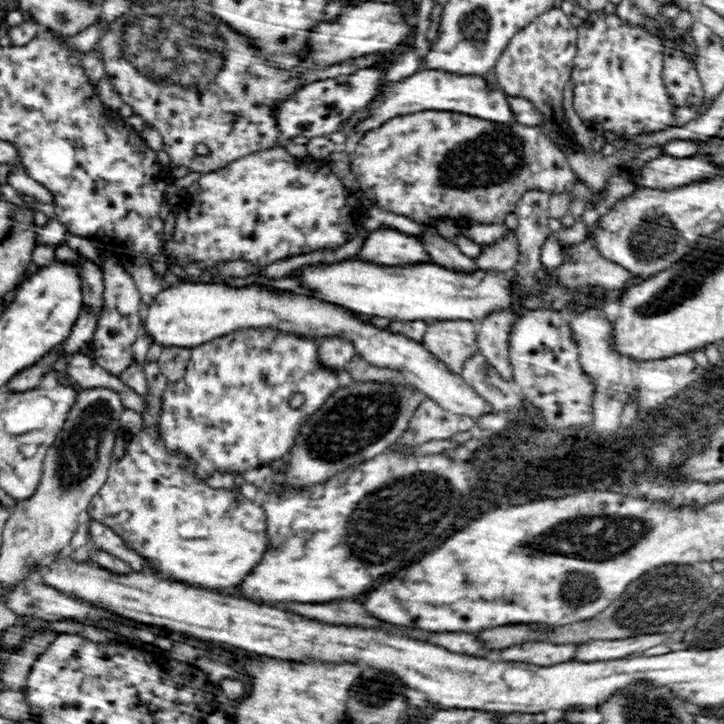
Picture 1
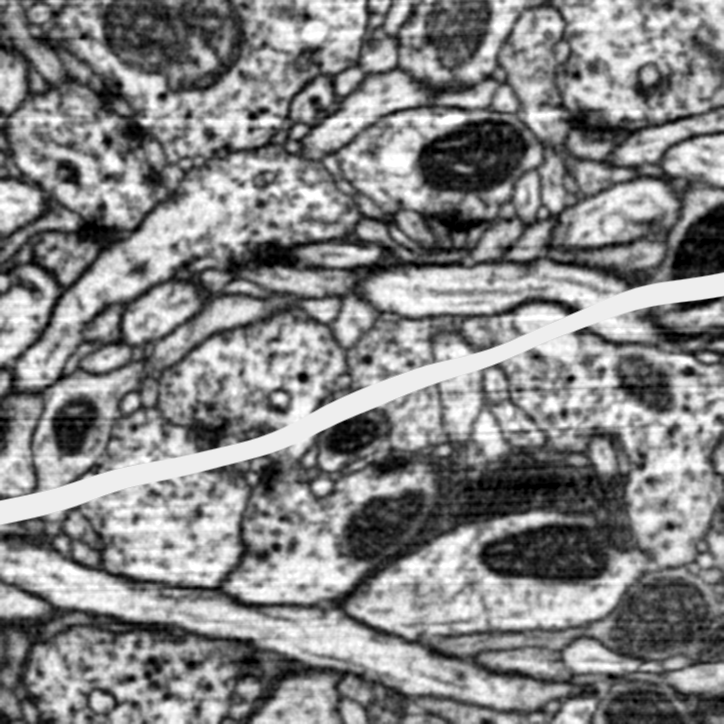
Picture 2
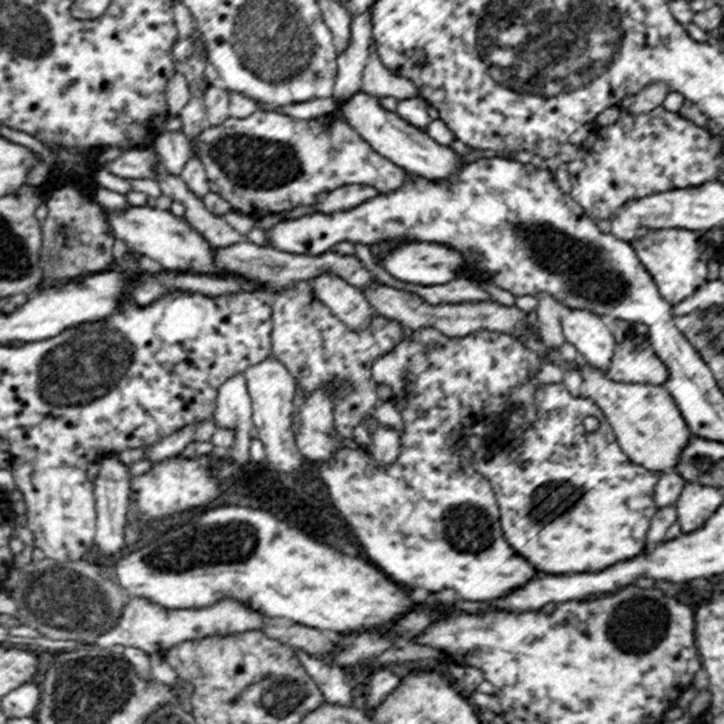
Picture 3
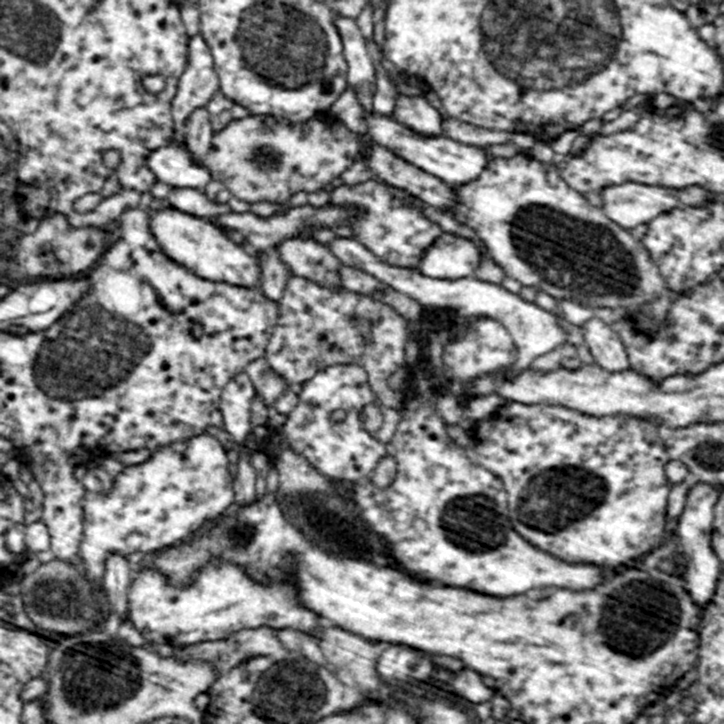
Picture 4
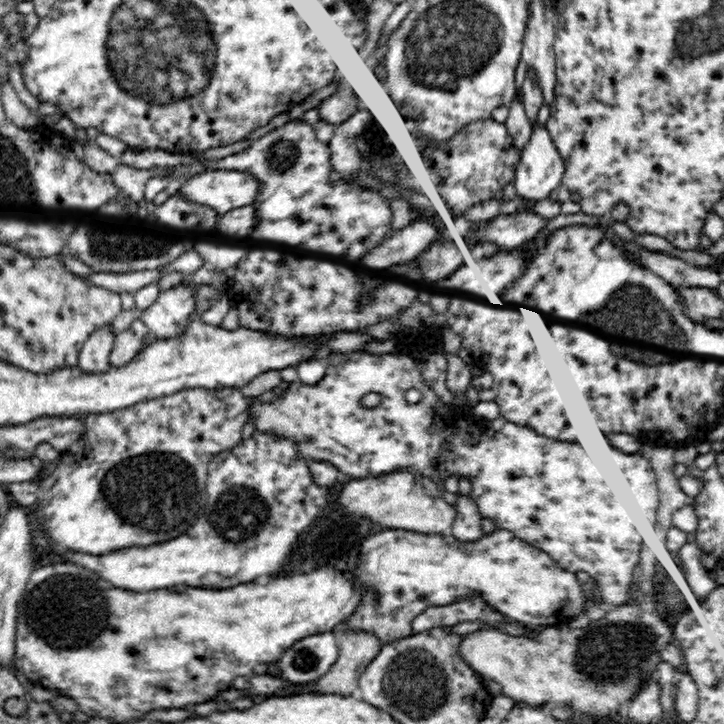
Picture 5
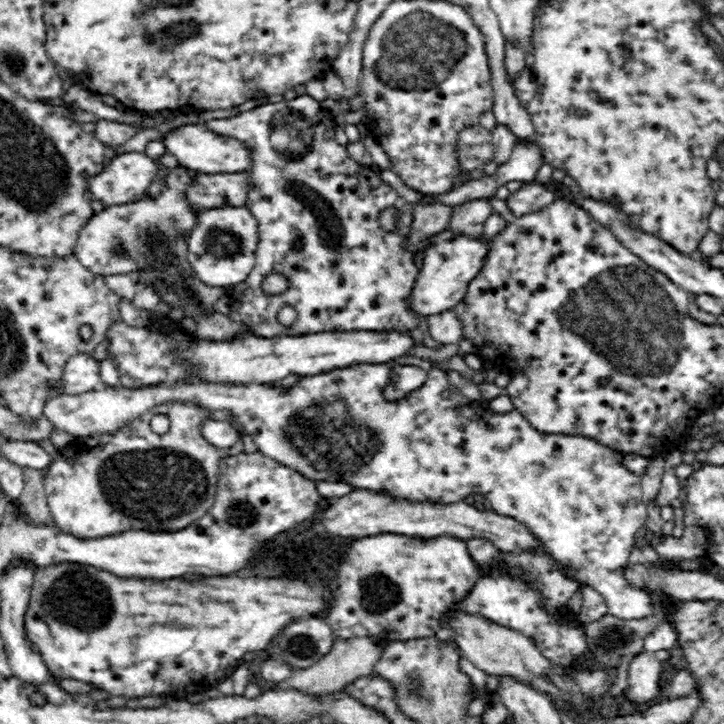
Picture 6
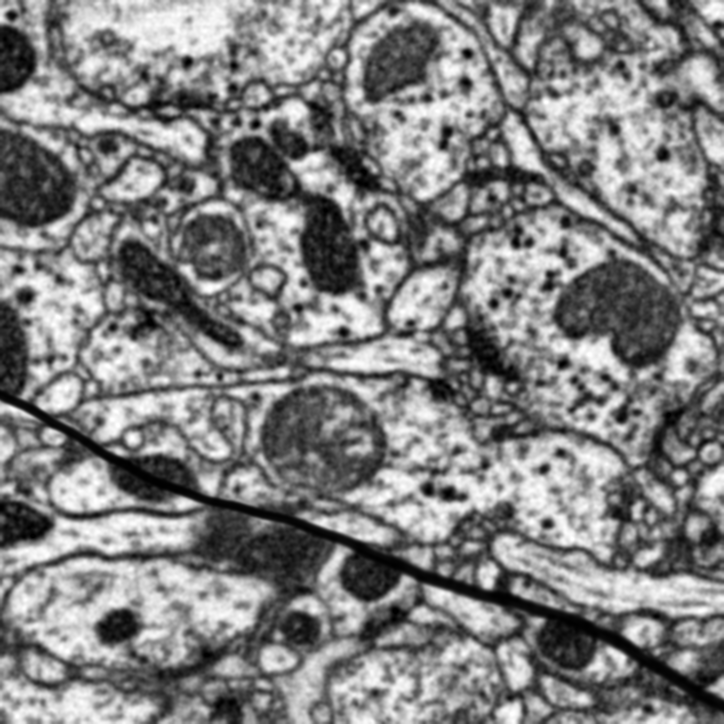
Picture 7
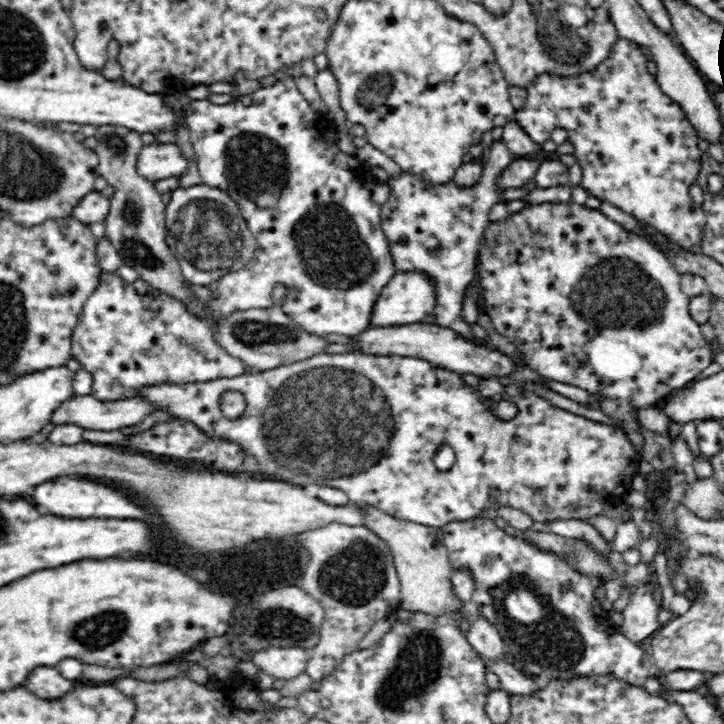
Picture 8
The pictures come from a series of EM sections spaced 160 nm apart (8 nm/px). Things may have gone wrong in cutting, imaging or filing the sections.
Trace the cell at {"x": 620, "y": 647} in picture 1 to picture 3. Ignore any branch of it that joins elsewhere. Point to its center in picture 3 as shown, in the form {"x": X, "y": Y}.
{"x": 142, "y": 624}

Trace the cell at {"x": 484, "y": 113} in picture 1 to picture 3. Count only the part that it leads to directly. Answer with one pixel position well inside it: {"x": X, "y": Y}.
{"x": 408, "y": 147}

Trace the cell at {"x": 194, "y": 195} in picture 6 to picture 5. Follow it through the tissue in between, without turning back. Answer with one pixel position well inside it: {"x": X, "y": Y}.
{"x": 238, "y": 225}

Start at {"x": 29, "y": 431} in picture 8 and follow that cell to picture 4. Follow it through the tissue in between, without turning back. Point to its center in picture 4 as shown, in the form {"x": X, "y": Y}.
{"x": 607, "y": 351}

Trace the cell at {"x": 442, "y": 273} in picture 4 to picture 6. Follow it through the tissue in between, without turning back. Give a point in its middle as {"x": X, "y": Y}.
{"x": 223, "y": 249}

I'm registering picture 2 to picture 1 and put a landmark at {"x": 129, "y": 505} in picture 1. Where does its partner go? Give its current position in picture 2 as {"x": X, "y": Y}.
{"x": 128, "y": 514}

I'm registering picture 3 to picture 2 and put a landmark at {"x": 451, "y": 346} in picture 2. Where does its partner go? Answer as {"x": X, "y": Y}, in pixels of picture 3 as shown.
{"x": 270, "y": 353}

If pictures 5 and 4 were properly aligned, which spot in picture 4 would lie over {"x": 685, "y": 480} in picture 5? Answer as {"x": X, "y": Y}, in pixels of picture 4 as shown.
{"x": 50, "y": 495}

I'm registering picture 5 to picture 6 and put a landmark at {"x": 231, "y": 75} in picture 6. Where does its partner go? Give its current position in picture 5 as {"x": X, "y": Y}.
{"x": 216, "y": 105}

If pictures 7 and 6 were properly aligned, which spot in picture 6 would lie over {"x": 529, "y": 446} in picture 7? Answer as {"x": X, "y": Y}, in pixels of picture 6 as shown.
{"x": 535, "y": 434}

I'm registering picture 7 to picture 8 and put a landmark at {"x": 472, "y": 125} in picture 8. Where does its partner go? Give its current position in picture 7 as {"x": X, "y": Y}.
{"x": 470, "y": 129}

